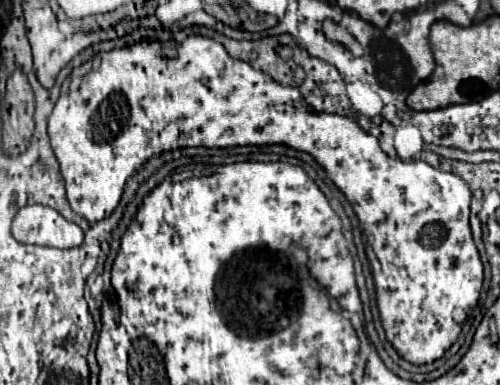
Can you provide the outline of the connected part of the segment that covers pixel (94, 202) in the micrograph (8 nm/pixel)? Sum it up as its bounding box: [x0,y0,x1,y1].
[49,35,483,365]

